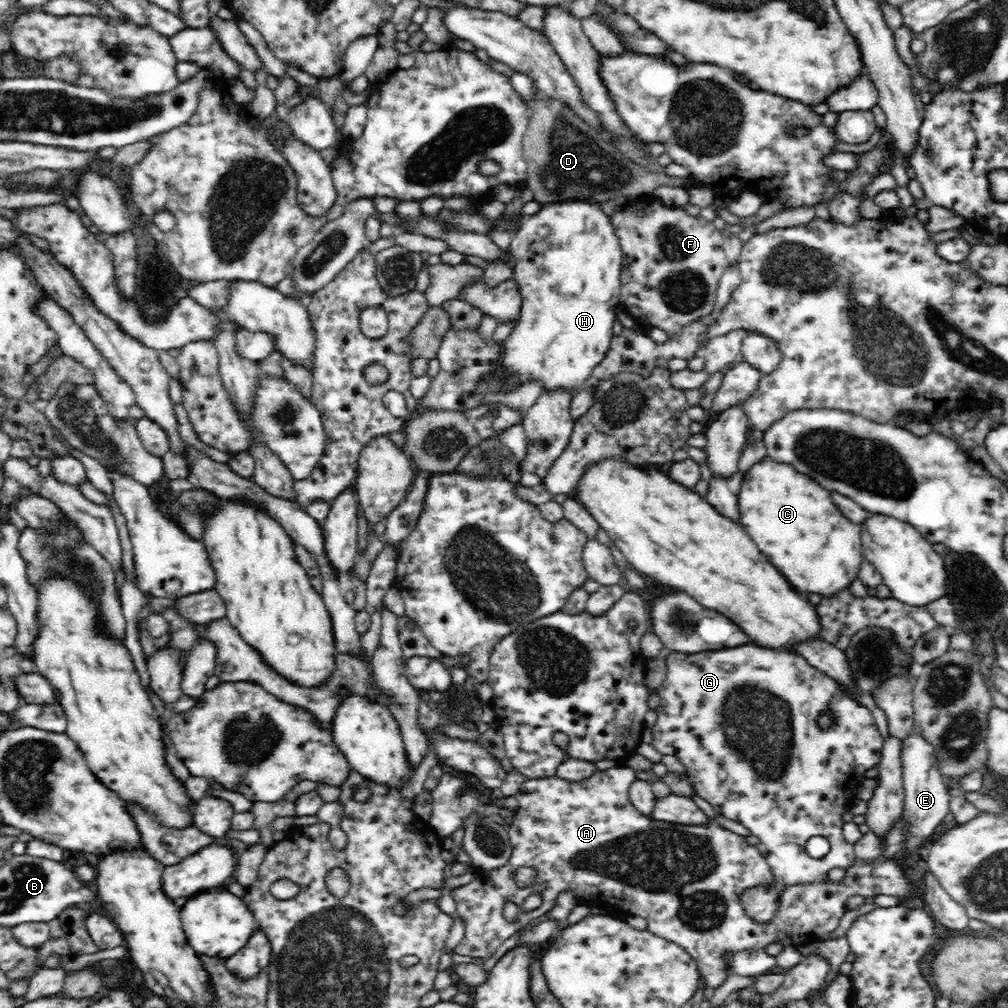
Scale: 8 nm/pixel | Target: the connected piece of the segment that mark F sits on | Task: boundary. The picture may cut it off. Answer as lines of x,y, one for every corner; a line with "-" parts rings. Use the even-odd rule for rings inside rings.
642,194
629,200
628,205
611,216
619,232
624,252
623,271
619,302
634,319
642,319
653,327
668,334
668,339
680,337
687,327
710,316
716,308
716,292
722,270
729,259
722,248
722,236
716,226
704,216
686,214
684,208
667,207
653,198

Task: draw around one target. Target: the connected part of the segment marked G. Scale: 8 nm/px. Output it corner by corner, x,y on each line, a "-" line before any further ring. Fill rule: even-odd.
744,643
740,646
720,647
719,649
706,649
699,651
678,651
671,650
665,658
666,678
665,682
656,690
660,697
661,707
658,709
658,722
653,727
654,740
652,745
662,755
674,755
680,758
699,796
709,802
716,811
722,813
726,818
742,823
752,834
760,838
760,848
766,854
770,863
772,876
769,882
750,886
740,892
738,899
744,914
759,923
772,920
780,906
782,906
782,894
788,888
792,888
795,882
808,882
814,879
825,879
828,877
828,870
834,867
844,868
848,866
854,858
853,845
848,844
842,836
841,825
844,824
842,814
849,808
851,802
856,799
856,792
864,779
866,770
875,766
880,758
880,750
883,746
882,732
878,730
878,724
874,720
874,714
870,708
862,706
853,700
842,688
838,686
837,680
827,672
819,670
818,667
808,663
806,657
797,653
792,648
768,647
753,643
-
828,719
828,723
822,725
821,721
-
814,836
823,836
828,842
828,852
814,858
806,850
806,842

